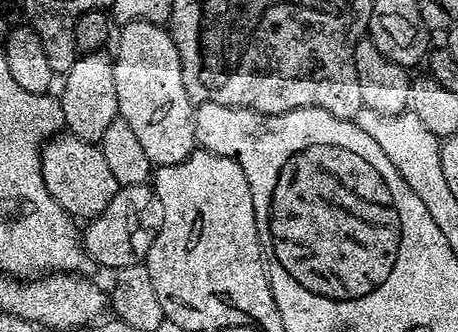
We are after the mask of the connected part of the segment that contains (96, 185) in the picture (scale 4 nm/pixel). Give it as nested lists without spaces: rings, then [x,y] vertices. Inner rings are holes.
[[[69,132],[59,133],[42,147],[42,175],[52,200],[56,200],[56,204],[60,204],[60,208],[67,210],[75,220],[100,216],[120,189],[116,176],[112,176],[104,160],[101,145],[80,140]]]

